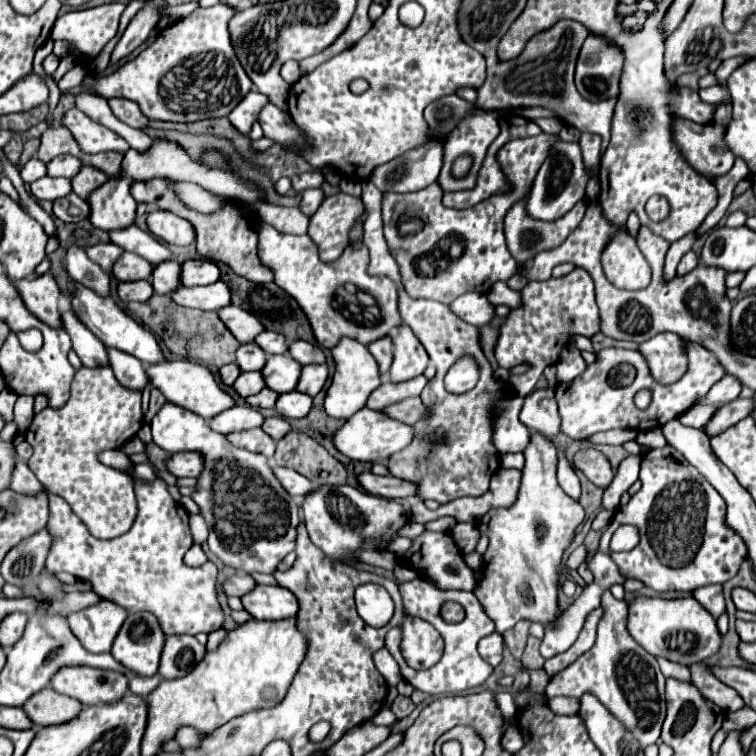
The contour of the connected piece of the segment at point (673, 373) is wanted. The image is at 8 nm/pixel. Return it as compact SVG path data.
M662 332L638 346L652 376L660 384L670 384L682 378L686 370L686 356L682 352L682 338L672 332Z

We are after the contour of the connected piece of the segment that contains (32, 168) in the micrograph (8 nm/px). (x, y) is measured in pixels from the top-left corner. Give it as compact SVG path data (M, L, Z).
M30 158L22 168L20 168L20 178L24 180L24 182L34 182L34 180L38 180L38 178L42 178L46 174L46 164L44 162L40 162L38 158Z

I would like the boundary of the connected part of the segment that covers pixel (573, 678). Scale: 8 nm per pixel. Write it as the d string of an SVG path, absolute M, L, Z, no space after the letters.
M604 590L602 604L604 610L598 622L596 644L584 652L574 664L556 674L548 686L546 696L574 696L582 698L584 692L592 692L640 742L642 748L654 744L660 738L660 728L666 716L666 700L664 700L664 676L658 668L658 660L648 654L640 644L632 640L626 630L628 604L624 600L616 600L610 590Z

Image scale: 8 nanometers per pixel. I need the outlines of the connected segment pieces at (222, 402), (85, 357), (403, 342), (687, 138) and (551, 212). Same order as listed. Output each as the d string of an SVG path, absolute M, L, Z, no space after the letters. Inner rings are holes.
M166 360L160 364L152 364L146 368L146 376L152 384L152 388L160 390L166 398L166 402L172 402L180 408L186 408L198 416L202 416L204 420L214 418L216 414L220 414L222 410L228 410L234 406L234 400L220 388L220 382L210 374L208 368L190 362L190 360Z
M64 312L62 320L64 320L64 330L72 338L72 348L84 366L98 368L110 364L106 346L72 312Z
M402 324L394 332L392 344L394 344L394 362L390 366L390 382L396 384L420 376L428 366L428 354L406 324Z
M676 120L674 140L688 163L714 182L734 166L735 156L724 141L726 127L713 123L700 126L688 120Z
M556 140L548 152L548 158L544 160L542 168L538 170L536 174L536 180L534 180L534 186L530 190L530 196L528 196L528 202L526 202L526 208L528 208L528 214L536 220L544 220L544 222L552 222L552 220L558 220L560 216L564 216L568 210L572 210L572 206L584 198L584 188L586 188L586 182L590 180L592 176L588 174L588 170L584 168L584 162L582 162L582 152L580 152L580 146L576 142L564 142L564 140Z

